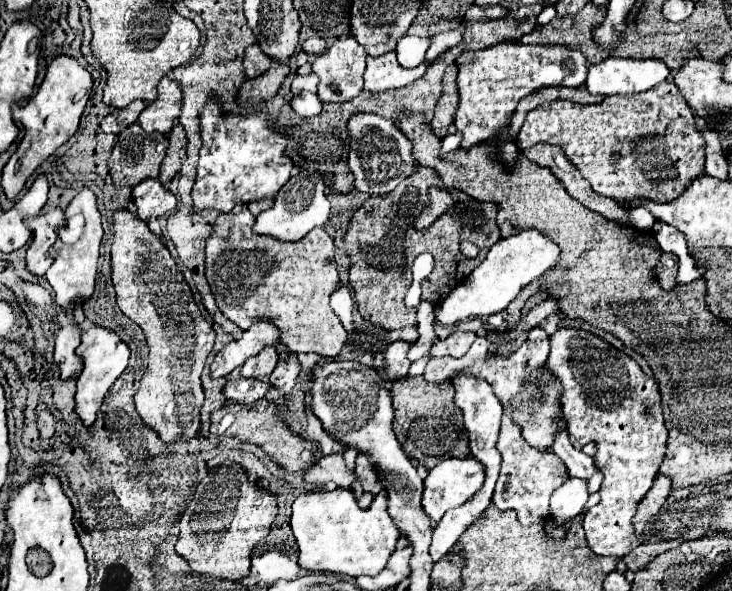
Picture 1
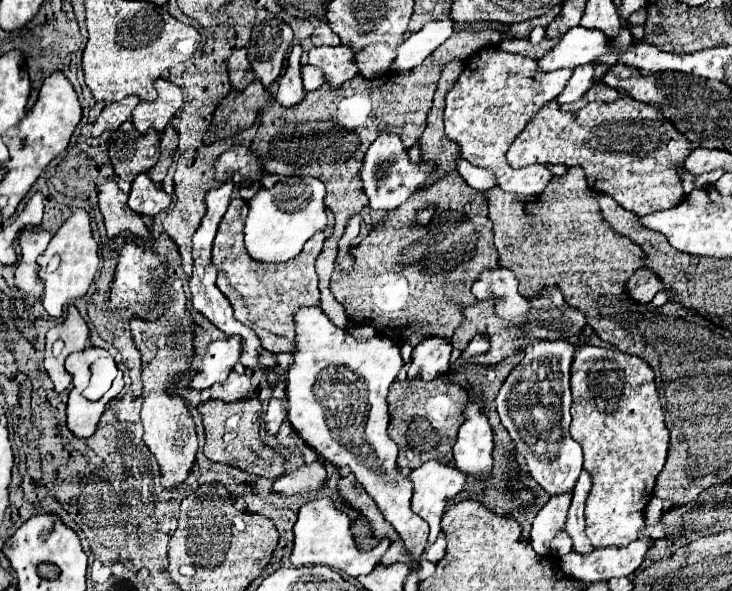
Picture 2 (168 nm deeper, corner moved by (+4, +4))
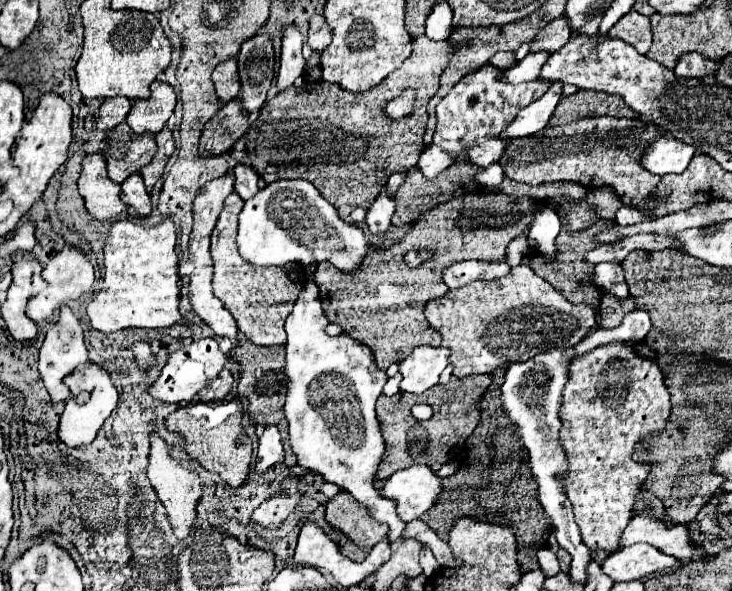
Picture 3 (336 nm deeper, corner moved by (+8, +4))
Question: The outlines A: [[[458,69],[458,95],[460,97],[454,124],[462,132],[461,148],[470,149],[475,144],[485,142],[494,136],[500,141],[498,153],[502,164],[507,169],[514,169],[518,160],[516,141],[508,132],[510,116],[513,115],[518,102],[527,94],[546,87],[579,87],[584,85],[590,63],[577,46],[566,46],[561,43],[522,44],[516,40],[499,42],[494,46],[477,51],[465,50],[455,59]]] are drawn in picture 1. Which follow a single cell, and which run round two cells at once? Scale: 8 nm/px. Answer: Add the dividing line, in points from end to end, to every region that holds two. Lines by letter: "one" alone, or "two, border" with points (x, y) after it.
A: one

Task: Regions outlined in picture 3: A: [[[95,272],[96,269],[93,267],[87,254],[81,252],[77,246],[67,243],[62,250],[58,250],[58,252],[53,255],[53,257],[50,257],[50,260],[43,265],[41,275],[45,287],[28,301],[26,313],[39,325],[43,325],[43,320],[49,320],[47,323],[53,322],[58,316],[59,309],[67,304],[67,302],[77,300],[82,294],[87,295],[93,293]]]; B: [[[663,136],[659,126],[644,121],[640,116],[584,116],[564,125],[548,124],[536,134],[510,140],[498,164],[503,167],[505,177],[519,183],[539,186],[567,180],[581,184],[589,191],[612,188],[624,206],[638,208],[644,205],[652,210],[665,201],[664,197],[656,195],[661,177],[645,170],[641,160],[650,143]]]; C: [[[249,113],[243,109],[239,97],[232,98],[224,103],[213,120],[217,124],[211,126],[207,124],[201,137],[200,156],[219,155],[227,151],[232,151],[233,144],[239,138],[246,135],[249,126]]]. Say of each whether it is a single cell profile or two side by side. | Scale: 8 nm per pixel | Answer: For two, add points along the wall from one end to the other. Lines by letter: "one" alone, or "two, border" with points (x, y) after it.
A: one
B: one
C: one

